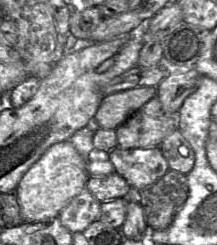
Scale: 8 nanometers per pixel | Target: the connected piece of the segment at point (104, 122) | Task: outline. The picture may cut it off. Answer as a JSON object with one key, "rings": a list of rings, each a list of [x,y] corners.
{"rings":[[[138,87],[106,95],[93,117],[96,129],[116,130],[131,115],[156,96],[156,87]]]}

